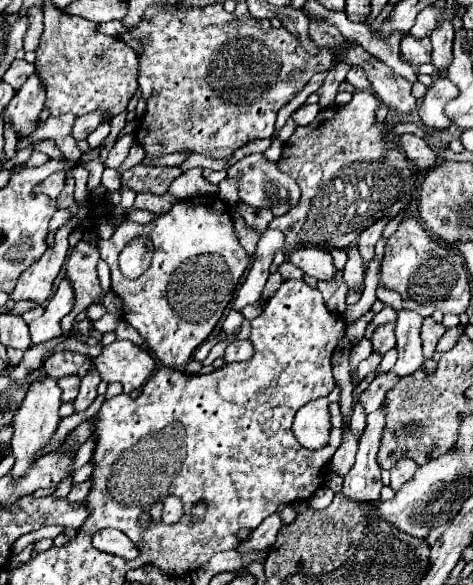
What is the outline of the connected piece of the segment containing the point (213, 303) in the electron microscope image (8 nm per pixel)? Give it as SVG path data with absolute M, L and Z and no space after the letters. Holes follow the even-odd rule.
M194 197L186 201L178 201L166 215L150 221L148 225L120 225L116 227L108 241L98 241L100 257L110 265L112 271L112 291L122 299L122 313L124 319L146 339L148 347L156 353L156 357L168 367L182 367L190 361L196 347L208 339L214 331L216 323L220 321L226 305L234 297L234 289L248 267L250 255L240 245L234 233L234 221L228 215L228 207L214 197ZM146 235L154 241L154 257L152 267L148 267L138 279L130 281L122 275L118 267L118 253L125 245L138 237Z

